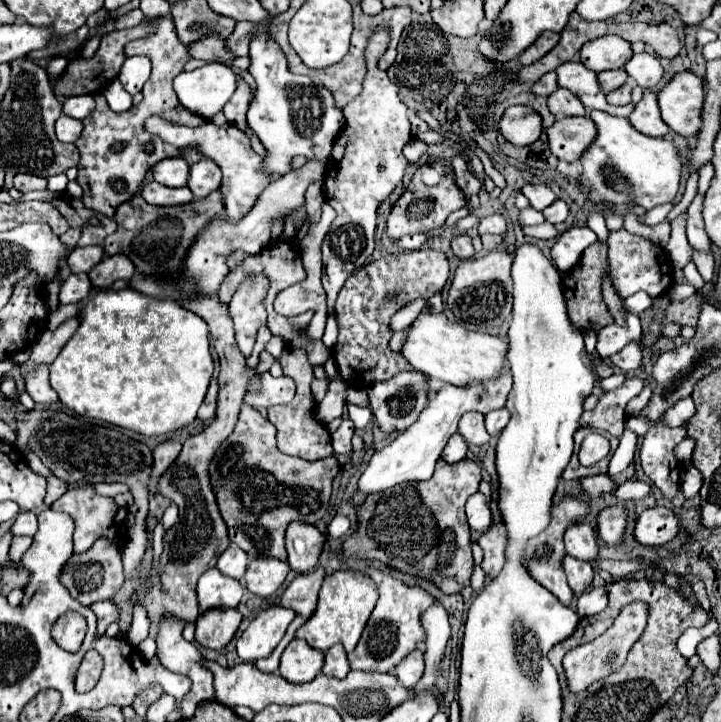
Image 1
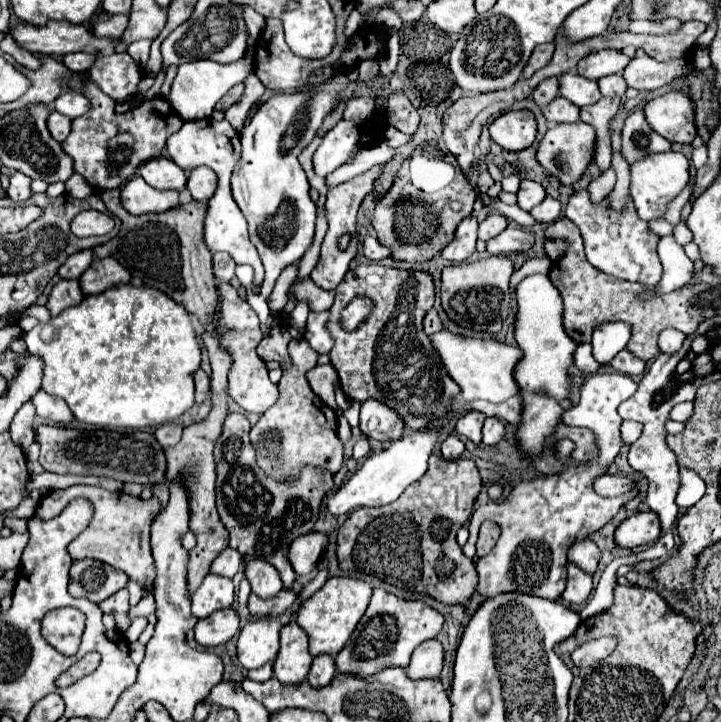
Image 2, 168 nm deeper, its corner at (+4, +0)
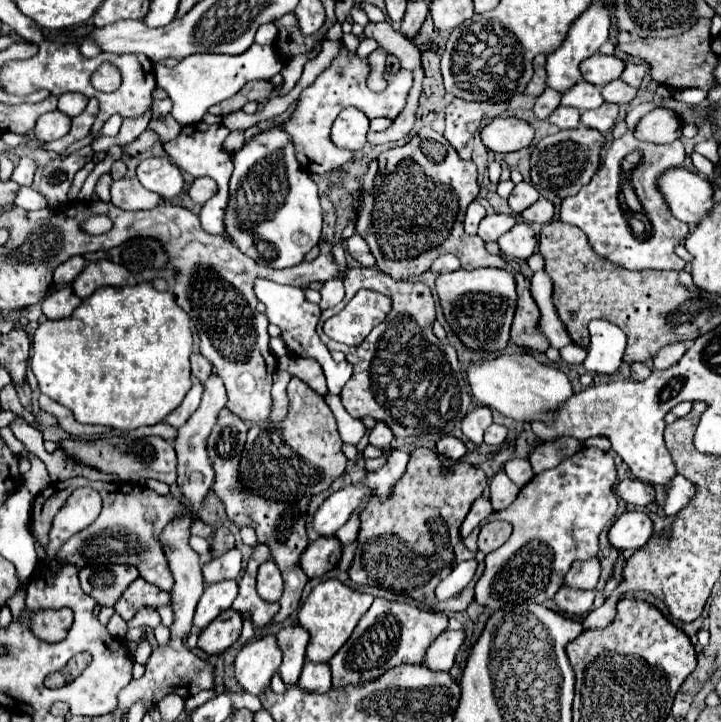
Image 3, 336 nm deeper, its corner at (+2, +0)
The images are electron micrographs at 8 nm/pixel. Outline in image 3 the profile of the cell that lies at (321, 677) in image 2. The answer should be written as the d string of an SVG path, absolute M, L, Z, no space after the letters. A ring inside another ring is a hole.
M305 661L297 685L303 691L315 691L315 693L329 691L331 689L331 669L329 669L329 665Z

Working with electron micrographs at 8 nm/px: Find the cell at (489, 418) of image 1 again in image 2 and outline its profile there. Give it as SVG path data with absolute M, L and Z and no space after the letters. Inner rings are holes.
M487 417L485 425L483 425L483 443L485 445L495 445L497 441L501 441L501 437L505 435L505 427L497 417Z

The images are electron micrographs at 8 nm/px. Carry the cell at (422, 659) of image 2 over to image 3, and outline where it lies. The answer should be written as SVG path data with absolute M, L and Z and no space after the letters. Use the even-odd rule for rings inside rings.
M443 631L429 647L425 663L433 671L449 671L455 663L455 655L465 641L465 631Z

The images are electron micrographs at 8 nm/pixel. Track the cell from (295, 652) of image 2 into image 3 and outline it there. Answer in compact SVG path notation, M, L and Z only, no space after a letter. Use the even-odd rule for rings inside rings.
M289 625L281 627L281 631L277 633L277 643L279 649L283 651L283 663L279 667L279 675L287 685L295 685L301 675L301 667L305 663L305 647L309 643L309 635L303 627Z

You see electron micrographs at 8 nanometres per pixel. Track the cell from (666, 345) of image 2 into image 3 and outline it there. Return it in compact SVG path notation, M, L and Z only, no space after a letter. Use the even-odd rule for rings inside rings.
M673 343L671 347L663 347L663 351L659 351L653 359L655 369L667 369L667 367L675 365L683 357L685 349L687 349L685 343Z

